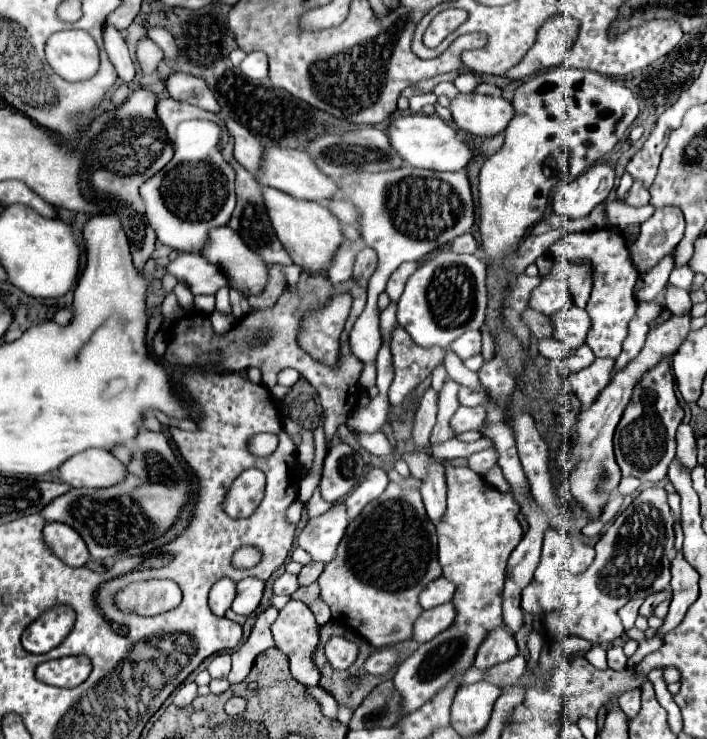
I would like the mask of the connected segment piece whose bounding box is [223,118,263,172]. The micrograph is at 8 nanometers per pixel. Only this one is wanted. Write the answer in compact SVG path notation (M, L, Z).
M223 118L223 120L225 120L229 134L235 138L235 148L233 148L235 160L241 166L245 166L249 172L255 172L259 168L261 154L263 154L261 142L249 130L239 126L235 120L231 120L231 118Z

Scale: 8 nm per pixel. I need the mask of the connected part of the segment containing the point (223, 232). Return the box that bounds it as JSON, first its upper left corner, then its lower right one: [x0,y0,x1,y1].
[201,226,267,296]

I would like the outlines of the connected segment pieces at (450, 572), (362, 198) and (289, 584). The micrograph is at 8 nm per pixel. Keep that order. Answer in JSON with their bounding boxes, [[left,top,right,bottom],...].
[[393,460,523,720],[339,166,473,364],[273,572,299,596]]

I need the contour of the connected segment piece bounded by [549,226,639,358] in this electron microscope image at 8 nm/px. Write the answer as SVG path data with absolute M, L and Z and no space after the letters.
M615 226L601 228L601 230L583 230L583 232L569 232L561 240L557 240L549 254L555 258L565 258L567 262L587 262L591 266L593 288L591 298L587 302L587 314L593 320L593 326L587 336L587 346L593 350L595 356L609 356L617 358L621 352L621 342L627 336L627 322L635 314L635 282L639 280L639 272L631 262L631 252L625 244L623 232Z

